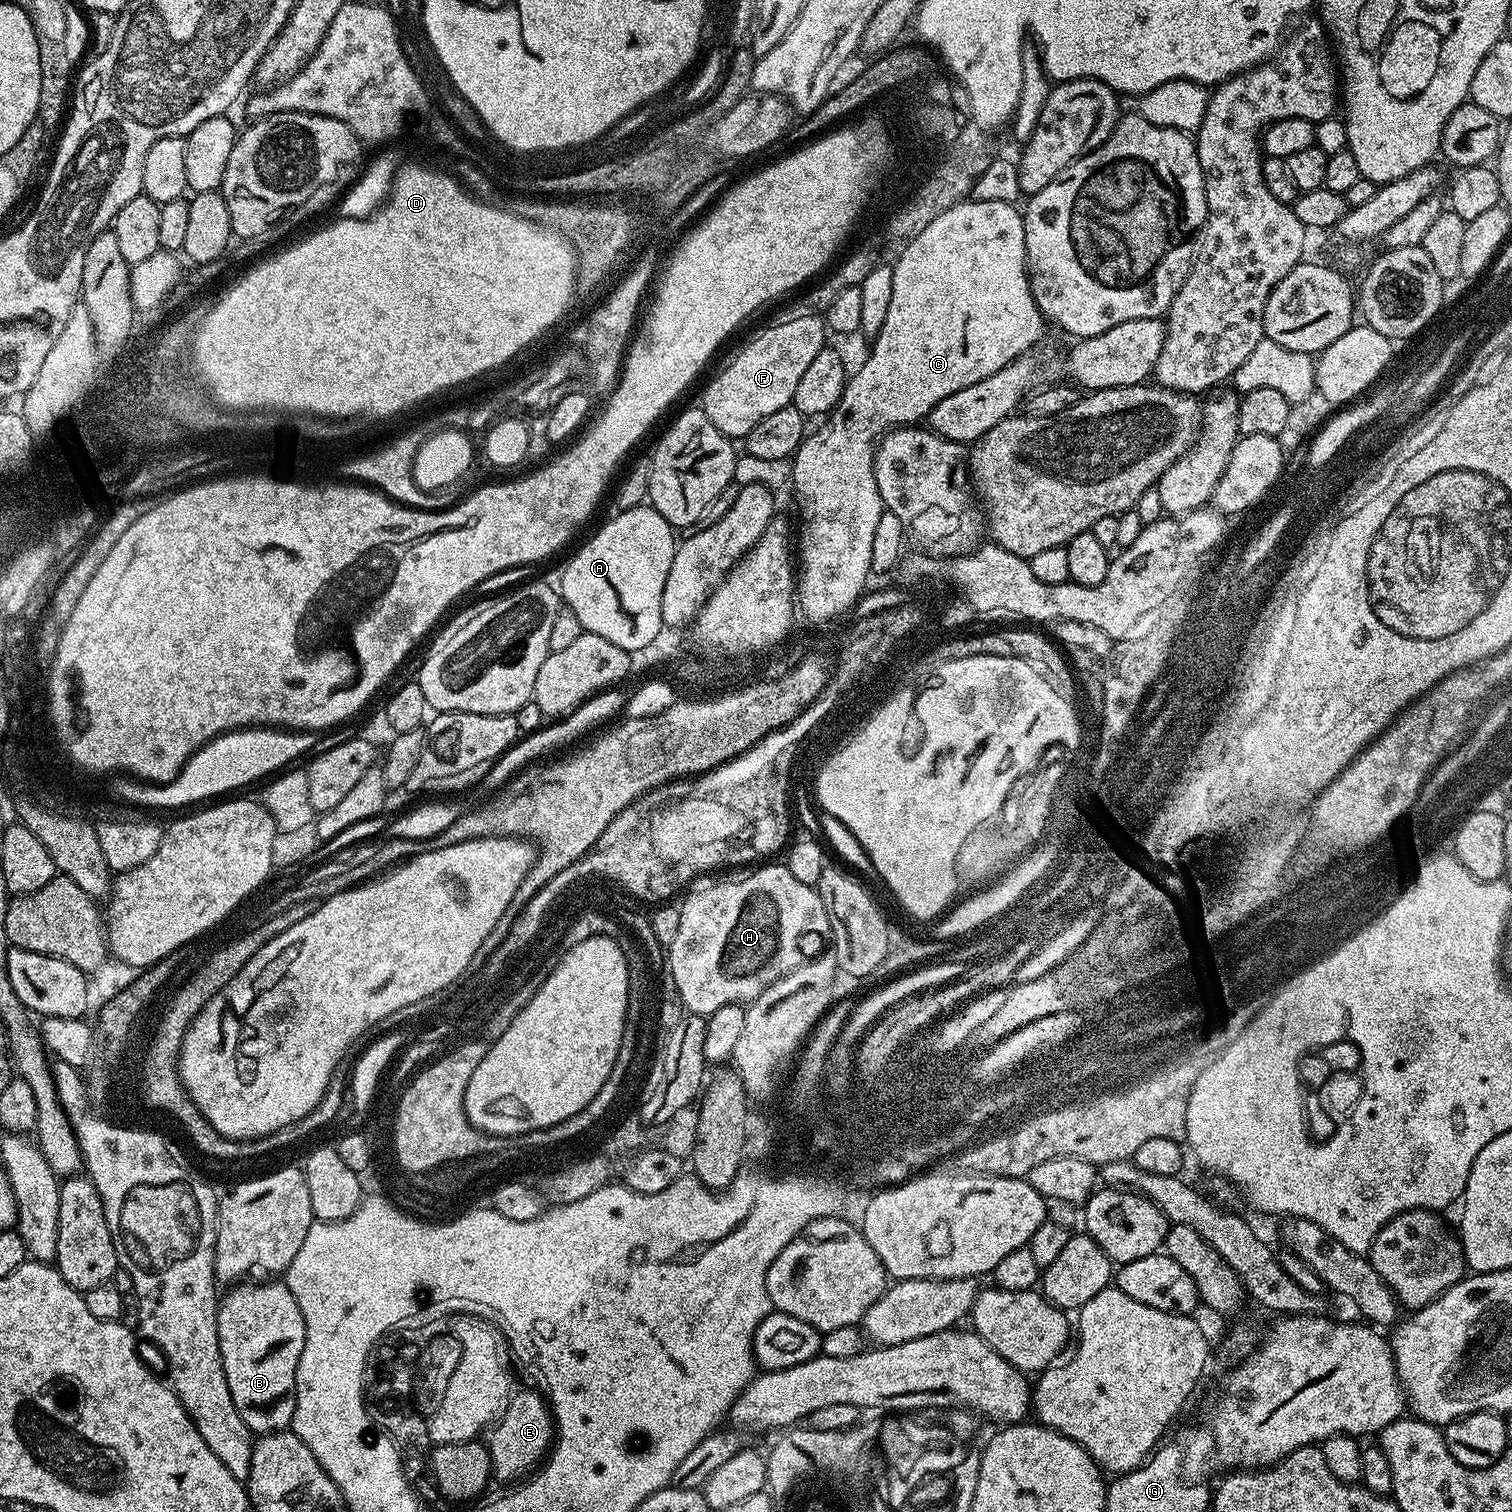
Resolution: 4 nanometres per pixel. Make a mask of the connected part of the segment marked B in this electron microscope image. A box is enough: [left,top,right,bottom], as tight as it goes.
[216,1282,306,1434]

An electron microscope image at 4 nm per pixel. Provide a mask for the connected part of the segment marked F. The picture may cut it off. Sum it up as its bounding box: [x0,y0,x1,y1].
[702,314,826,438]

